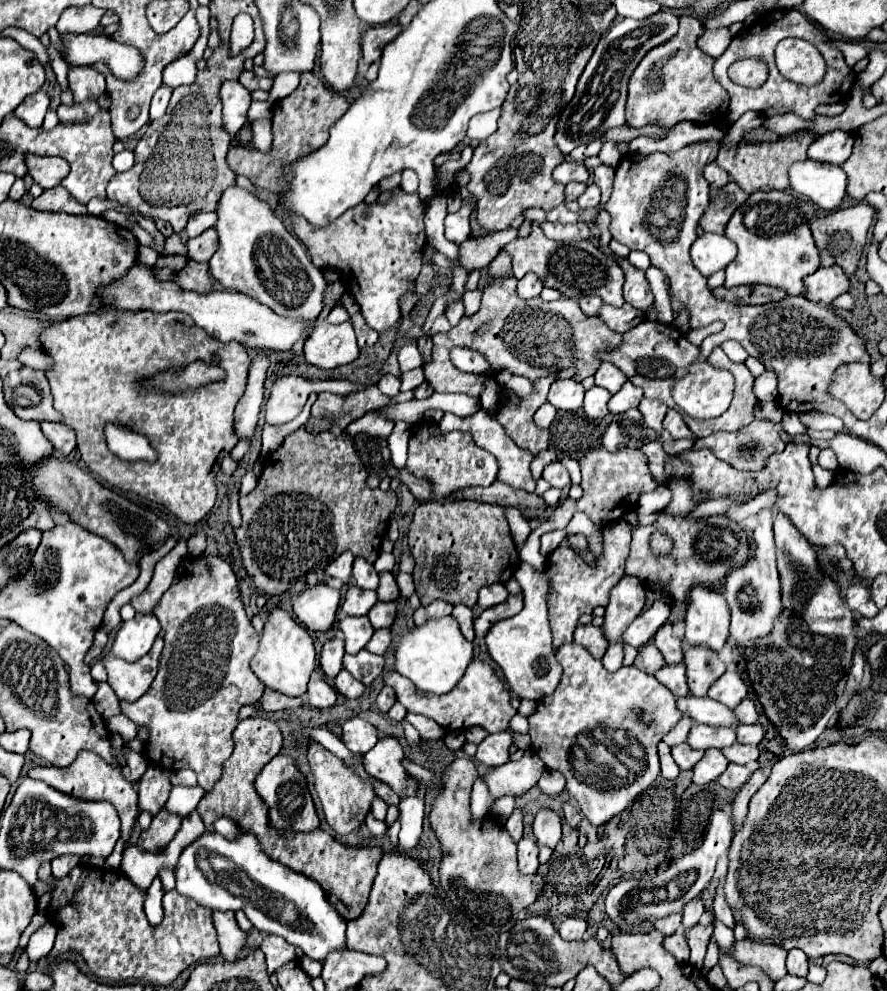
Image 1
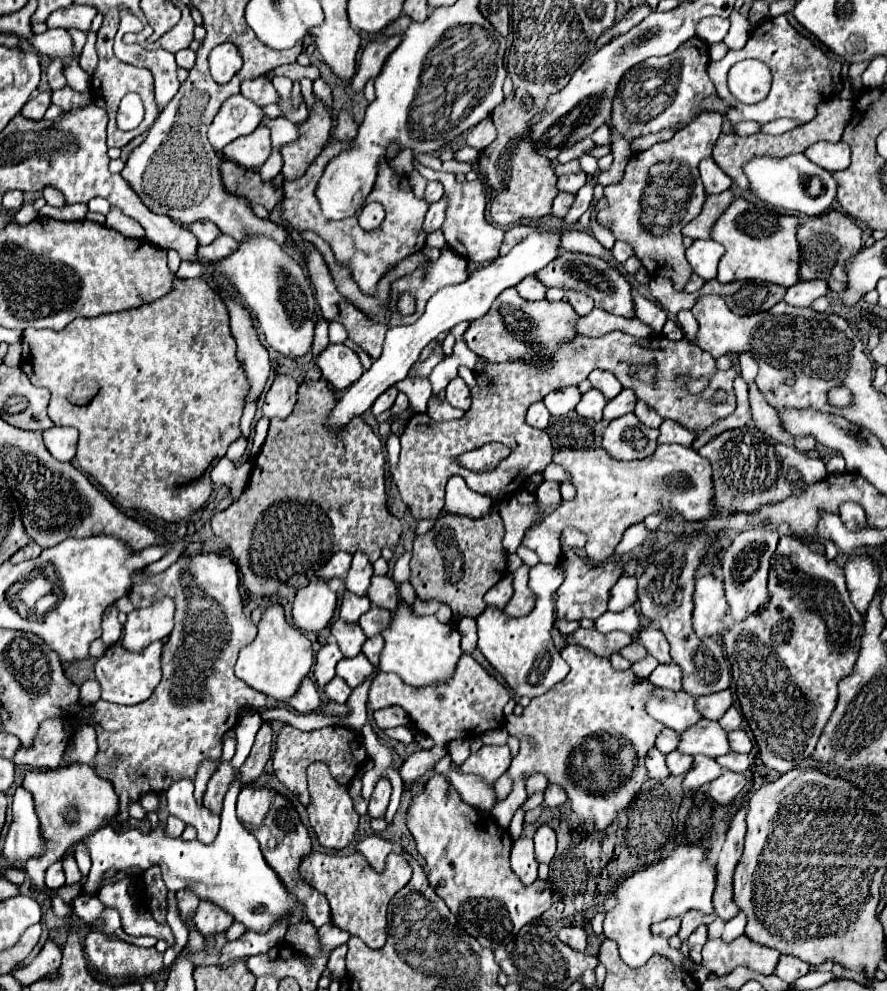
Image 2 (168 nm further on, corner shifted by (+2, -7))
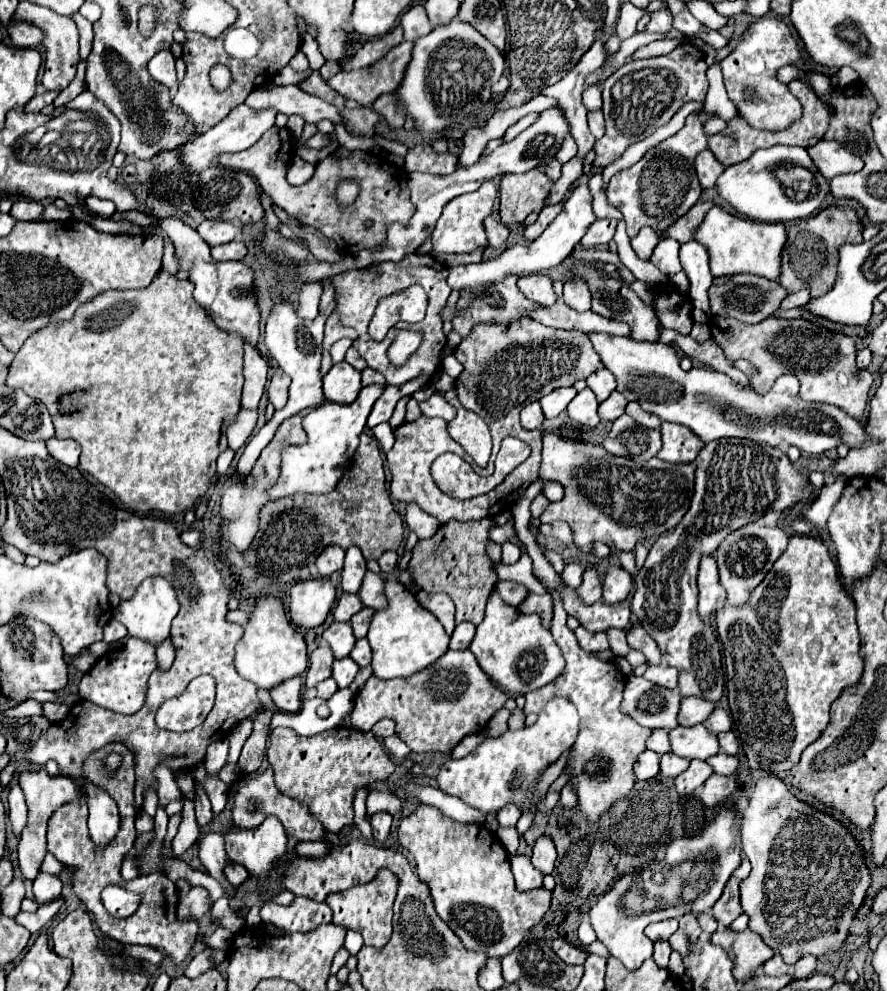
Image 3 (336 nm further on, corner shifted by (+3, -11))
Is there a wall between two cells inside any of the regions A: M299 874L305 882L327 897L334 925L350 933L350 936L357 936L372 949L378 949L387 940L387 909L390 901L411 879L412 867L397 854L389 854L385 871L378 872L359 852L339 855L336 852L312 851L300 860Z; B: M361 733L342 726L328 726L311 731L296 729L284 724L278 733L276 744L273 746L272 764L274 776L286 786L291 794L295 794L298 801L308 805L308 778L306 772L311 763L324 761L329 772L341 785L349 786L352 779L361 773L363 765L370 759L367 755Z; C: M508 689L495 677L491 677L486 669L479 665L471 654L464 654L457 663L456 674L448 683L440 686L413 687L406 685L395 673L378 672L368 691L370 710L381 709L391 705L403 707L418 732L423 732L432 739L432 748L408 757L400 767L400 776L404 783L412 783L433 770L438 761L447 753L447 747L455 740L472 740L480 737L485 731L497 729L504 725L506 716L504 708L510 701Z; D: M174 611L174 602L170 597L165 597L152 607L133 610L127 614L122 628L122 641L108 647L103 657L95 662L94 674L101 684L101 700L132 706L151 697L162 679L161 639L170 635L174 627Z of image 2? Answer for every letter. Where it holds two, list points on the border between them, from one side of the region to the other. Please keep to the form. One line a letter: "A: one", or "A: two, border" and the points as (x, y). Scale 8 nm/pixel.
A: one
B: one
C: one
D: two, border (122, 640), (122, 645), (133, 653), (143, 650), (156, 639), (160, 640)

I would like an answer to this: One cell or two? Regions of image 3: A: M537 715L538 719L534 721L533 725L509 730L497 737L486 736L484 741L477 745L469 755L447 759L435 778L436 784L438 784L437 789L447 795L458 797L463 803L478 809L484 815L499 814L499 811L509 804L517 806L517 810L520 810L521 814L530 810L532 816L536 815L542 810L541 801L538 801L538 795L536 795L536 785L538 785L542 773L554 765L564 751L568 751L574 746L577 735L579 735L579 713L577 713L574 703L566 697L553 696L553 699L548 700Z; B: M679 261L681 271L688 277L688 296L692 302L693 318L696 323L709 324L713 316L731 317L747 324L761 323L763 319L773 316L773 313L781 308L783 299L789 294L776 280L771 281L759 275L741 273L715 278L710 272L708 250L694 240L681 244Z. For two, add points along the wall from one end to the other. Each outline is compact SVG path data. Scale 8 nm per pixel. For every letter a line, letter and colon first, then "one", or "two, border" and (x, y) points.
A: one
B: two, border (715, 278), (707, 290), (708, 304), (712, 316)

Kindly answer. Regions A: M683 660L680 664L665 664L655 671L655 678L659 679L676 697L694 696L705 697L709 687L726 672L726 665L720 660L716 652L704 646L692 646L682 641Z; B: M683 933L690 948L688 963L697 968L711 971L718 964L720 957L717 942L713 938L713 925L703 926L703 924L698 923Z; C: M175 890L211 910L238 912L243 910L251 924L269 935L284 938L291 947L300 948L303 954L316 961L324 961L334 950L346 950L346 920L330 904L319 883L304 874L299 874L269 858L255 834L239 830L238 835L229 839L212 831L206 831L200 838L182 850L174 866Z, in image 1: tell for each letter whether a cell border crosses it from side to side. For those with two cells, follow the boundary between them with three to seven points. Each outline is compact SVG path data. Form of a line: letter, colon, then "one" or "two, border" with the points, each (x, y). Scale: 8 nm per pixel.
A: two, border (682, 662), (685, 667), (686, 684), (690, 692)
B: two, border (712, 937), (707, 945), (702, 960), (702, 967)
C: one

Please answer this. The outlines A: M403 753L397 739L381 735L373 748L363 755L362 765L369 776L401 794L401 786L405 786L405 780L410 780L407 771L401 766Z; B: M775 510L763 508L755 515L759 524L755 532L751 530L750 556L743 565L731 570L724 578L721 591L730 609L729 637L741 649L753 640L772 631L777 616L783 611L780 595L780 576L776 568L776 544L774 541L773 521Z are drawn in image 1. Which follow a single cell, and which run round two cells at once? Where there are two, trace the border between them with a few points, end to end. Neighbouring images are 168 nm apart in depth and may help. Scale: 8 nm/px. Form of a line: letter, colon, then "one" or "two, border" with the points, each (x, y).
A: one
B: one

